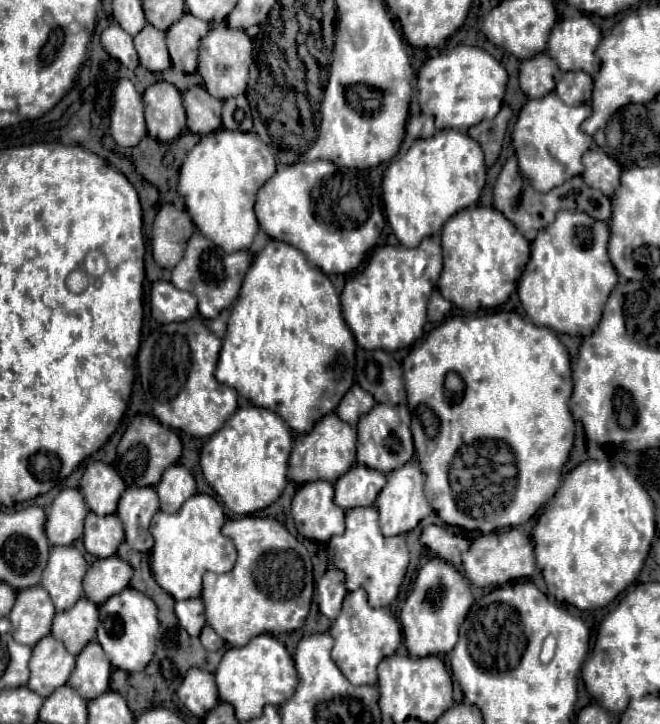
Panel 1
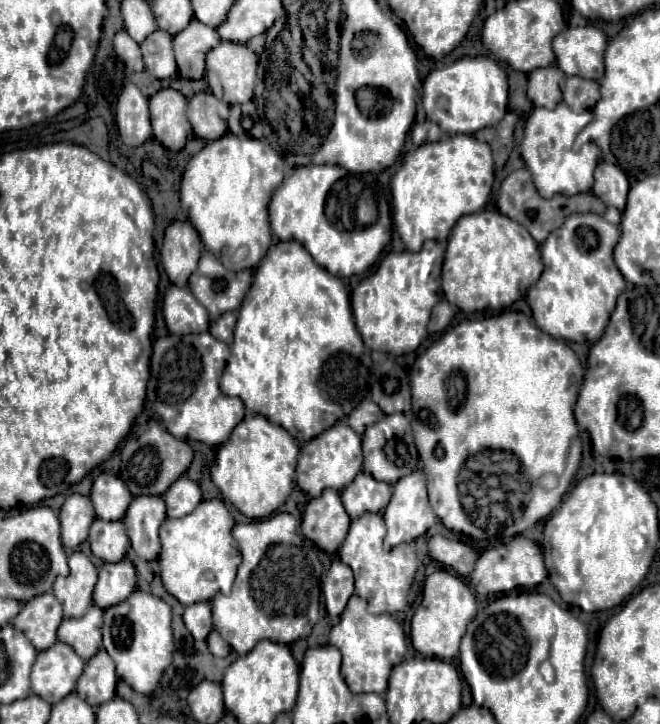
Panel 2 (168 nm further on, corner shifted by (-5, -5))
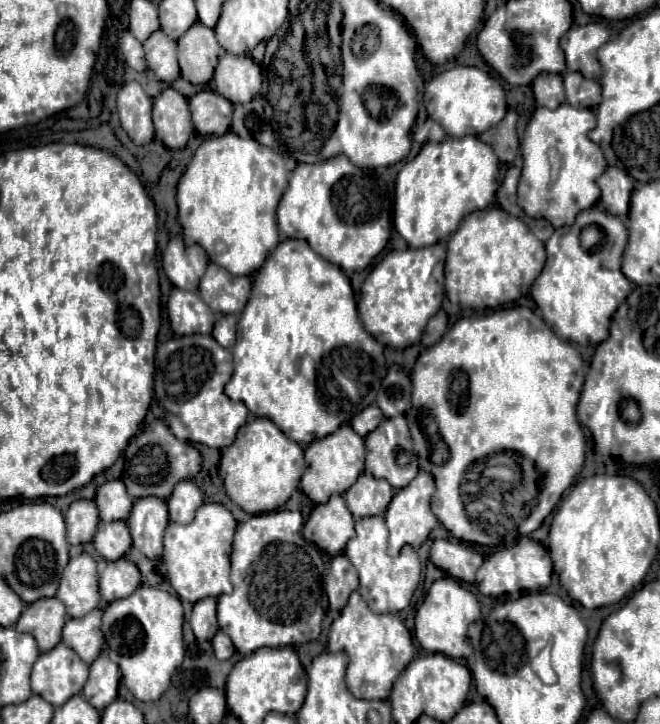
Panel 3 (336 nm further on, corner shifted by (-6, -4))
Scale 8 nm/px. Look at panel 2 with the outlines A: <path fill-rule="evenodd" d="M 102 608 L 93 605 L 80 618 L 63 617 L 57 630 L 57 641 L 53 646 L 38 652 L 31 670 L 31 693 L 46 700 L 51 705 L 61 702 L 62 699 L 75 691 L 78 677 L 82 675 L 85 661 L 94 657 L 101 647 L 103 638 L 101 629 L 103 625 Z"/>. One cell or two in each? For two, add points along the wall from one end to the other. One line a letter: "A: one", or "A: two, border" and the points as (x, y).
A: two, border (57, 641), (63, 641), (84, 661)

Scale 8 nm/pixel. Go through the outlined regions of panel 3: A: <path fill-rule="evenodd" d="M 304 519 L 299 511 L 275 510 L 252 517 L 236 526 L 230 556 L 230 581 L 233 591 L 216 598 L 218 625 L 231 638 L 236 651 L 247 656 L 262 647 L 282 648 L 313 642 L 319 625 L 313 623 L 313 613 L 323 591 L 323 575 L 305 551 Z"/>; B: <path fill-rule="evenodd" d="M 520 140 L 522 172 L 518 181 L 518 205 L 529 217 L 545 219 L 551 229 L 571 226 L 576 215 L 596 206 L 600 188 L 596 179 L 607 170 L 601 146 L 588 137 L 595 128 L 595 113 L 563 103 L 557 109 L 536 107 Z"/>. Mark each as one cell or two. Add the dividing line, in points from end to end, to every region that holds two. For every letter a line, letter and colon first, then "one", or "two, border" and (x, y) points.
A: one
B: one

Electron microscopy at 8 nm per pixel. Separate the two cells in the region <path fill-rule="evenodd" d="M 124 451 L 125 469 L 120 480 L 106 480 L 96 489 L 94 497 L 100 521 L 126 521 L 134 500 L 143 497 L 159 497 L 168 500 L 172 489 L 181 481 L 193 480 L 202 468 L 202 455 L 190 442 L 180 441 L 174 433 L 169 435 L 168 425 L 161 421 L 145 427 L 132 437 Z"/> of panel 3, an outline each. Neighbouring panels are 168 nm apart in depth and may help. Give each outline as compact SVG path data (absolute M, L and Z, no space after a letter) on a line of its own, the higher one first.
M161 421L145 427L141 433L132 437L129 447L124 451L125 469L120 481L126 485L127 493L134 499L159 497L168 500L172 489L181 481L193 480L202 468L202 455L190 442L180 441L174 433L169 435L168 425Z
M106 480L102 484L94 497L100 521L126 521L135 500L127 493L126 485L120 480Z

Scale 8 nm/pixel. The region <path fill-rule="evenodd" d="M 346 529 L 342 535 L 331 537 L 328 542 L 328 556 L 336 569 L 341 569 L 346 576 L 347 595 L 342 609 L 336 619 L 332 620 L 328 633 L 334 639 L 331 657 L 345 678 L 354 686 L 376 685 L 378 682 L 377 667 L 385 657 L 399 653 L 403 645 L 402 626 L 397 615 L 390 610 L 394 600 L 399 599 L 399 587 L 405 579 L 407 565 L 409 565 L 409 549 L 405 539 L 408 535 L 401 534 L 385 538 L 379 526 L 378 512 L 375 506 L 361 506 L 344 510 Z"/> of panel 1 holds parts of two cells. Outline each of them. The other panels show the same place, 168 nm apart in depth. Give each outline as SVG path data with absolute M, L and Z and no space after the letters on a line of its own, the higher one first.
M375 506L346 509L344 510L344 520L345 532L342 535L331 537L328 542L328 556L332 560L332 565L345 573L348 592L363 588L367 592L369 606L373 608L390 608L394 600L400 597L397 593L399 593L399 587L405 579L407 565L409 565L409 549L407 549L407 543L405 543L408 535L401 534L400 536L385 538L379 526L378 512Z
M363 588L347 592L342 609L332 620L328 633L334 639L331 657L345 678L354 686L376 685L377 667L385 657L399 653L403 645L402 626L390 608L369 606L368 595Z

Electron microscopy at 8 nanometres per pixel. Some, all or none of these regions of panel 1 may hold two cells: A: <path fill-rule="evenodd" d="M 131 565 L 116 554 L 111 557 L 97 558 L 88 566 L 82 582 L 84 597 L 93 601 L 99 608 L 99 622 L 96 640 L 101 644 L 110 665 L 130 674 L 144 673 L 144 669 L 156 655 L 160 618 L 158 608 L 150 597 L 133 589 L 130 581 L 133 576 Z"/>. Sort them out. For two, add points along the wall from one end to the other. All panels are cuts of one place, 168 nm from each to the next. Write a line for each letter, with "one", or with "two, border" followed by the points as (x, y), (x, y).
A: two, border (129, 586), (127, 585), (119, 592), (114, 593), (98, 606)

